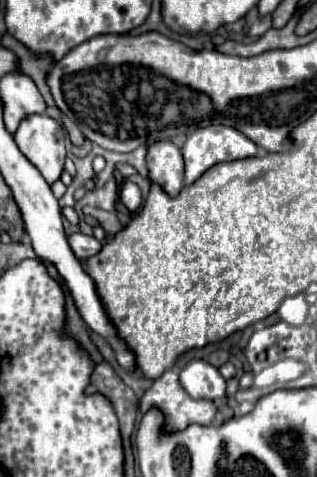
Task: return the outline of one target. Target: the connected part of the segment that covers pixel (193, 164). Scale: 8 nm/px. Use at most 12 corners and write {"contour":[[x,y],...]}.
{"contour":[[204,127],[182,147],[186,185],[258,147],[234,127]]}

